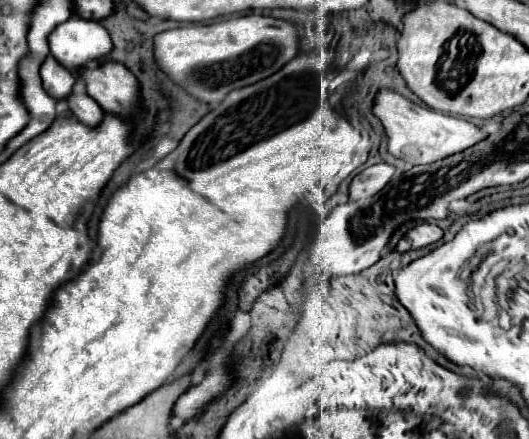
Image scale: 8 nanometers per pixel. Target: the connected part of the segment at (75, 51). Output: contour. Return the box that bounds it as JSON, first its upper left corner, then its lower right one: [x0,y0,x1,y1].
[49,16,113,72]

